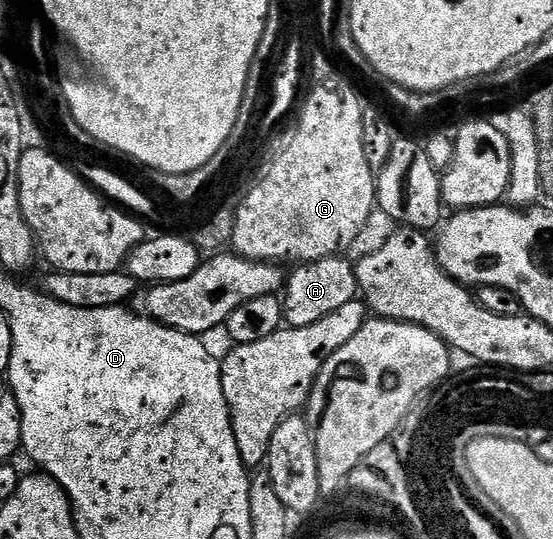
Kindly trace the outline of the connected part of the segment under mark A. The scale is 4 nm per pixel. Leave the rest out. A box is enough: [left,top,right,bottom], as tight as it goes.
[281,254,360,327]

